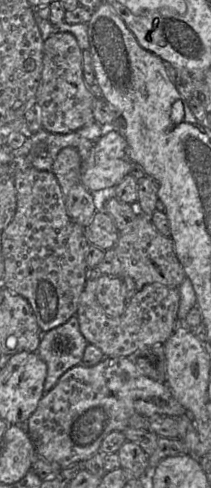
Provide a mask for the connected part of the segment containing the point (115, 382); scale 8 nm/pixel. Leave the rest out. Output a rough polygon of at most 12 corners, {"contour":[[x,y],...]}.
{"contour":[[130,357],[67,370],[25,422],[66,468],[133,415],[178,417]]}

